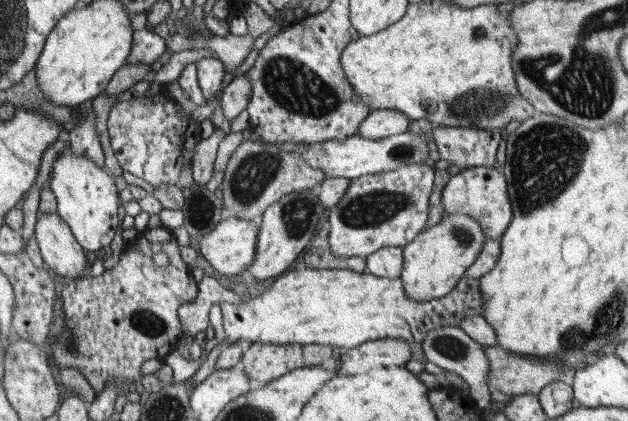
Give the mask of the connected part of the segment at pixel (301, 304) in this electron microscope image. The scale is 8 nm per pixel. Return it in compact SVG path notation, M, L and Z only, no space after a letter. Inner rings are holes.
M302 266L278 276L259 297L250 297L238 305L224 301L222 306L224 347L237 343L248 346L257 342L293 342L351 349L366 341L385 338L421 342L429 330L447 326L459 328L464 317L484 313L484 297L480 279L466 275L447 295L419 301L406 296L399 278L389 279L343 268L318 270ZM405 323L411 330L411 337L407 337Z

